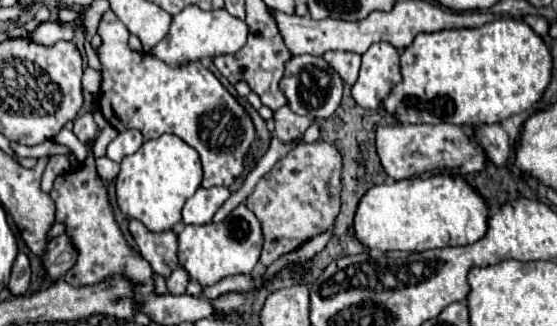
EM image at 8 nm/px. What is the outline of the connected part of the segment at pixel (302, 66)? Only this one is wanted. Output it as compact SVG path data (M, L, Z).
M292 56L286 62L282 84L280 84L288 106L294 114L310 116L310 118L328 118L336 112L342 100L342 78L338 72L318 56Z

